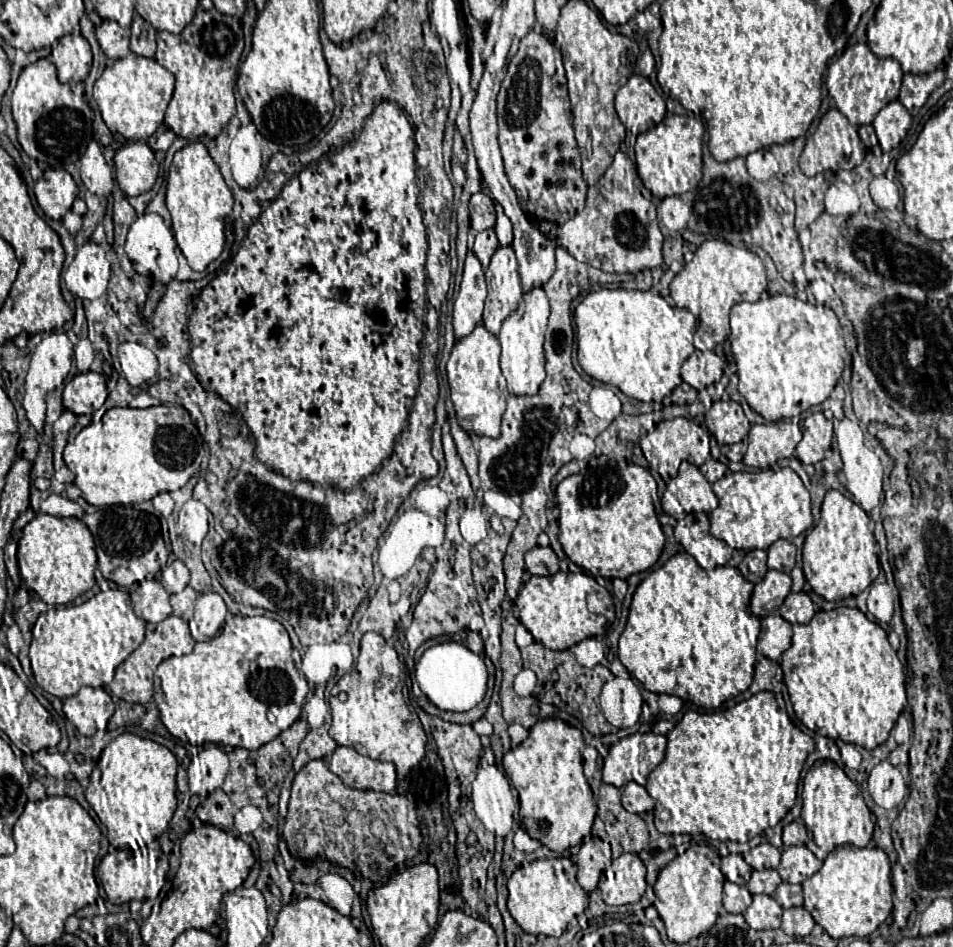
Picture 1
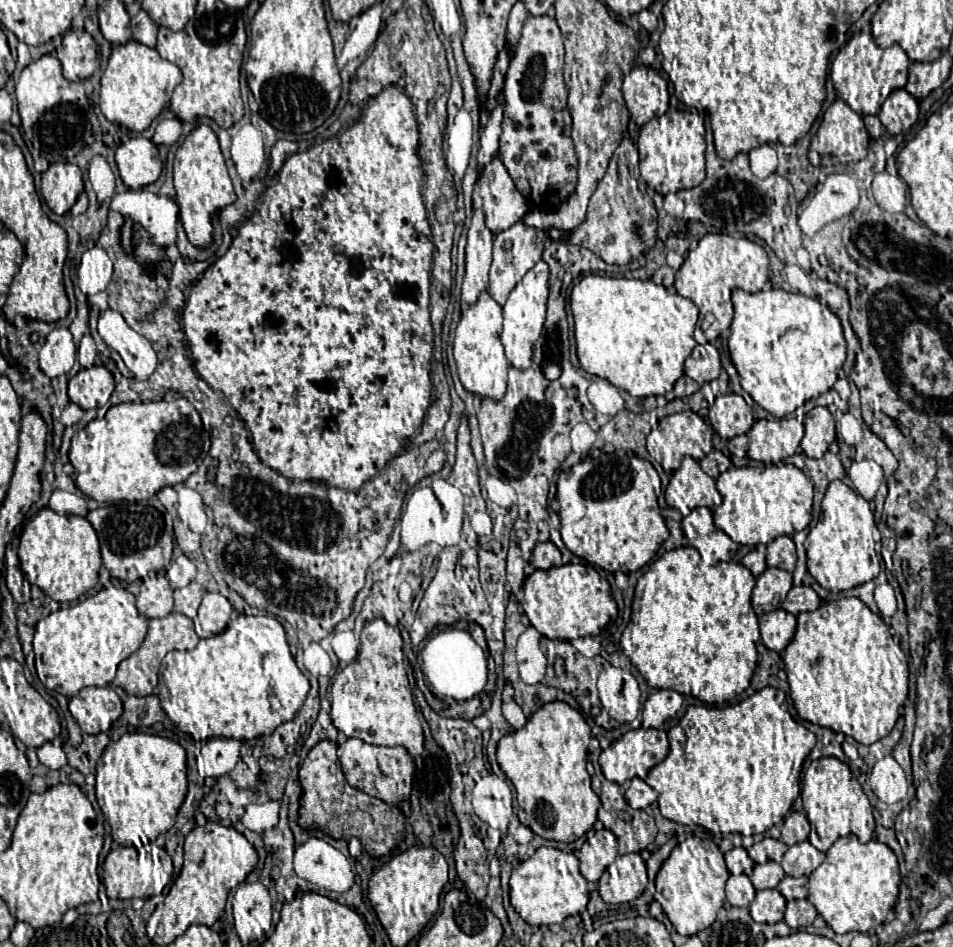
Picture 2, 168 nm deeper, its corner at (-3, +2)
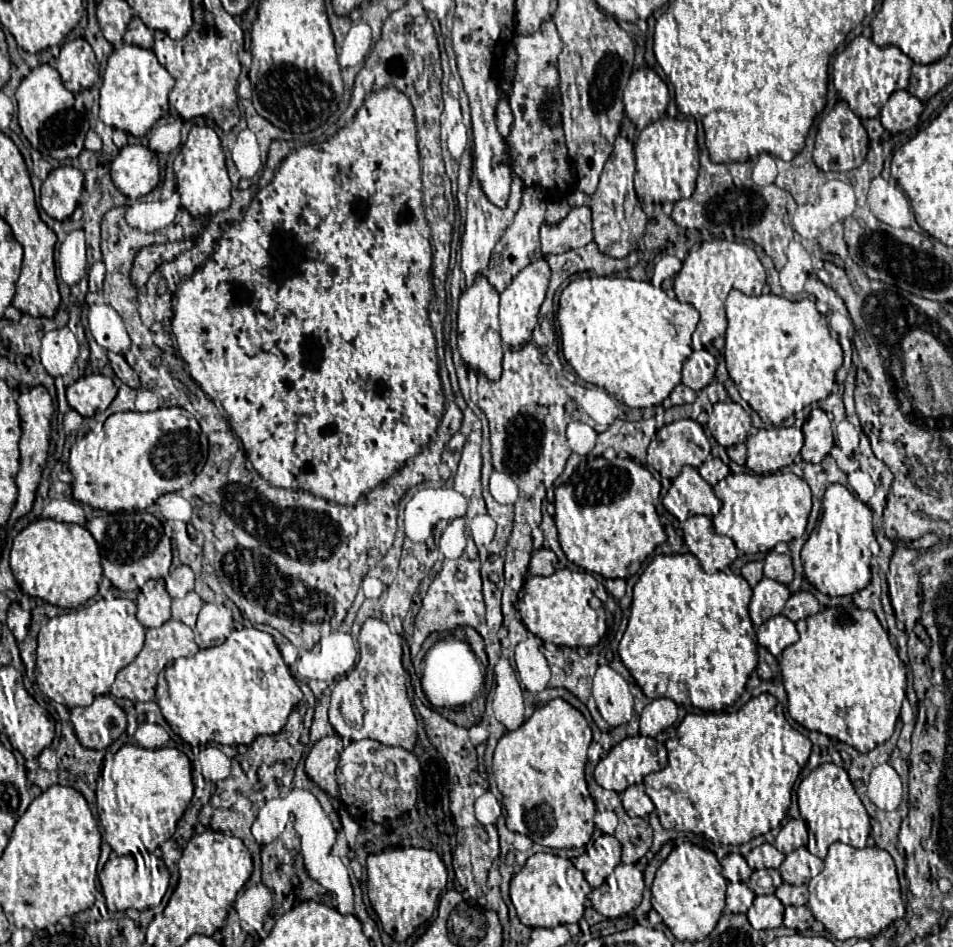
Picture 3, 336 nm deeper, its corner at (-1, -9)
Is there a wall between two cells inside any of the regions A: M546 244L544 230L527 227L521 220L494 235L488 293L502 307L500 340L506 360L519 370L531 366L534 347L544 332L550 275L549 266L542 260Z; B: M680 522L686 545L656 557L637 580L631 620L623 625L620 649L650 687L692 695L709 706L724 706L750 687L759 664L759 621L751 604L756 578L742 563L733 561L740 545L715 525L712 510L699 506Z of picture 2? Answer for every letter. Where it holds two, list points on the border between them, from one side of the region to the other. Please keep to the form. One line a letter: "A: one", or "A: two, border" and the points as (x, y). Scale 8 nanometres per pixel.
A: two, border (541, 260), (510, 291), (503, 307)
B: two, border (686, 545), (692, 546), (698, 555), (709, 565), (719, 561), (732, 560)

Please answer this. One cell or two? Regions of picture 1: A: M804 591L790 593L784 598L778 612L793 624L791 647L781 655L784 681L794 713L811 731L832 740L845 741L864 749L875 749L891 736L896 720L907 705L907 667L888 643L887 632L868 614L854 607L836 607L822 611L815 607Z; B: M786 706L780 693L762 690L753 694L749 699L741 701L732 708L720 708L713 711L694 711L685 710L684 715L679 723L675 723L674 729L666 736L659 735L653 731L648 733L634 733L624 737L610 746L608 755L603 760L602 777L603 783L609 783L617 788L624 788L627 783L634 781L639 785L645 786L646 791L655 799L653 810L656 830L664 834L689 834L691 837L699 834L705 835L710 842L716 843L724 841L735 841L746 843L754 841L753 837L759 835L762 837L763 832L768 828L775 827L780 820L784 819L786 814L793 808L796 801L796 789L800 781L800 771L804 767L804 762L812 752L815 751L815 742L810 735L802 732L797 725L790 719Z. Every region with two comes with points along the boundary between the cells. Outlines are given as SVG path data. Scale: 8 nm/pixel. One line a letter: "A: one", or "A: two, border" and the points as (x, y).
A: two, border (817, 609), (808, 622), (795, 622), (793, 624)
B: two, border (666, 736), (664, 757), (647, 775), (645, 786)

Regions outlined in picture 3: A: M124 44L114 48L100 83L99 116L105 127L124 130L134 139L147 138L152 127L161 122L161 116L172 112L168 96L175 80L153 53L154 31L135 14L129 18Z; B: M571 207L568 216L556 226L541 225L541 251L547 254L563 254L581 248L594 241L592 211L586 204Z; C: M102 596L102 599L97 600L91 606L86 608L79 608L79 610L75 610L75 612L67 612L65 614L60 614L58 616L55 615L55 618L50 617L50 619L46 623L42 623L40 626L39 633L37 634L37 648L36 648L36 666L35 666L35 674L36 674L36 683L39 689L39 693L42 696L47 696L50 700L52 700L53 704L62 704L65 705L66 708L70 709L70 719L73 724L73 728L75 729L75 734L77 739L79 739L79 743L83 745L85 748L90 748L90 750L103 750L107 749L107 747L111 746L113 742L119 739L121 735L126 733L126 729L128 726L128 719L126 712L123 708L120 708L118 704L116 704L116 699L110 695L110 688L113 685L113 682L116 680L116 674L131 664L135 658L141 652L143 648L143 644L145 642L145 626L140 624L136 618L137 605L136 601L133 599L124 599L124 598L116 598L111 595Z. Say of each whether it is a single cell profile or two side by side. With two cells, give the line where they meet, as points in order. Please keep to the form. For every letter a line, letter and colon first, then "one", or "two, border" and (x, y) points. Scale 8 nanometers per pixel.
A: two, border (124, 43), (133, 43), (151, 49)
B: one
C: two, border (109, 694), (98, 695), (88, 705), (69, 708)

